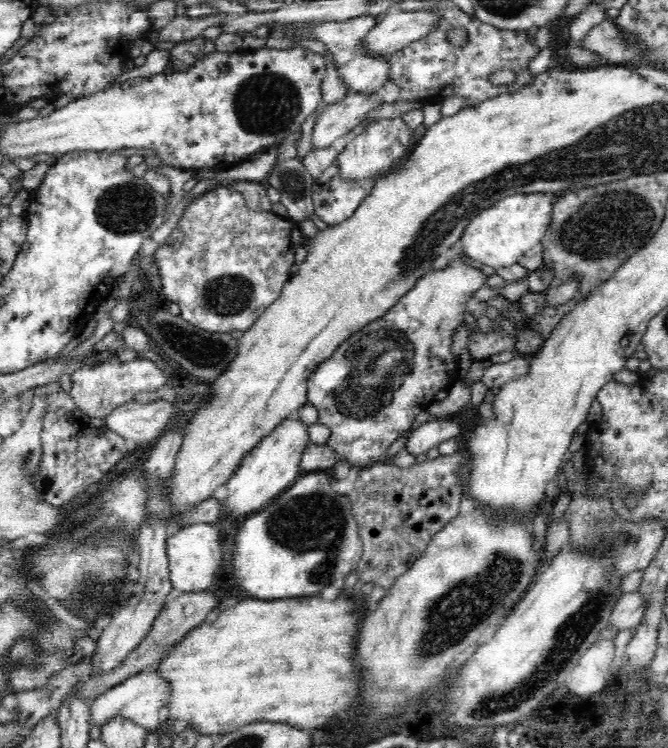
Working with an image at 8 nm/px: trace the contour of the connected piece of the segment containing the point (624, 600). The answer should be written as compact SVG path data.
M628 592L614 606L612 616L610 616L610 624L612 626L616 624L618 630L634 628L634 626L638 628L642 624L642 620L644 620L646 608L648 608L648 602L644 600L642 592Z

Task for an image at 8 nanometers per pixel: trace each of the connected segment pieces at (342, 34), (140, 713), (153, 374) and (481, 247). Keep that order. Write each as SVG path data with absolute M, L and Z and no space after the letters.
M362 16L352 18L348 22L324 22L324 24L308 24L306 34L314 40L320 40L326 44L328 52L338 60L338 74L344 78L348 92L360 92L360 94L376 94L382 92L384 84L390 80L390 62L388 56L372 56L368 50L368 34L378 26L378 18L374 16Z
M158 668L152 670L144 670L138 674L132 674L128 680L124 680L122 684L106 690L104 694L98 694L98 698L92 704L92 718L96 720L96 724L102 728L102 724L112 718L114 714L122 714L130 720L134 720L138 726L146 728L148 732L162 732L164 730L164 712L166 712L166 702L172 694L170 690L170 680L164 678L160 674Z
M92 356L88 358L88 364L82 370L76 370L72 376L72 400L78 410L82 410L90 418L106 420L118 406L134 402L136 392L158 392L166 386L166 372L158 368L156 362L148 358L136 358L132 362L120 364L118 358L112 358L108 362L96 362Z
M514 194L508 198L502 198L492 208L482 210L466 228L462 236L462 248L466 258L478 260L484 266L490 266L494 270L498 268L510 268L512 264L518 264L520 258L542 244L542 238L548 234L552 224L552 212L554 212L554 194Z

